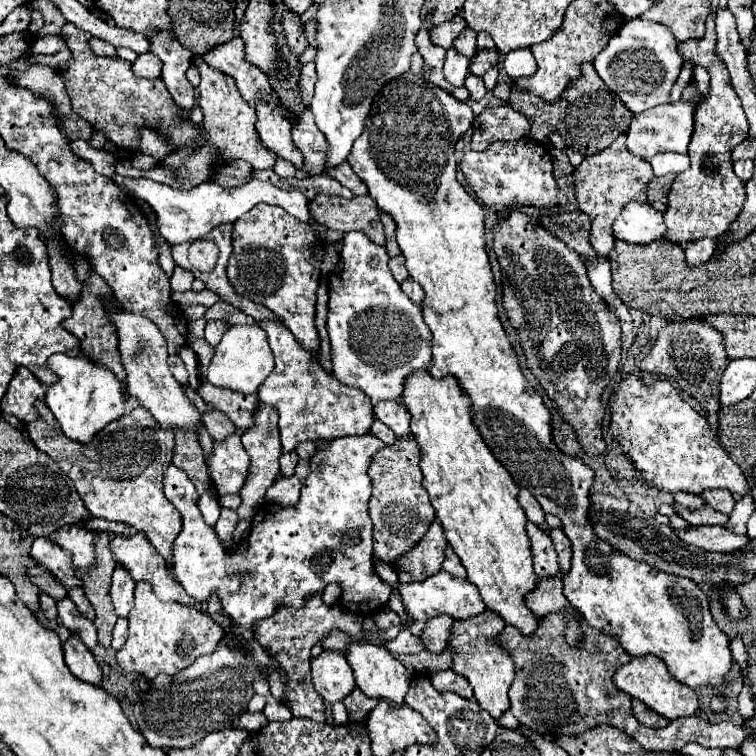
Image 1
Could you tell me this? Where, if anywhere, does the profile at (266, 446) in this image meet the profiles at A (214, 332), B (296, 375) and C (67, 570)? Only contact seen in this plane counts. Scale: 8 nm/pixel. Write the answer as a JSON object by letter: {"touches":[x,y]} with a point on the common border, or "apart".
{"A":"apart","B":{"touches":[277,423]},"C":"apart"}

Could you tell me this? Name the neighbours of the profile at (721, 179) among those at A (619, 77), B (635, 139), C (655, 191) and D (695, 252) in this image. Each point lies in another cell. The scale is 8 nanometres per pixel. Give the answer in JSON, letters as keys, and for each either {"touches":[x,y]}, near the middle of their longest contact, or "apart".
{"A":{"touches":[679,53]},"B":{"touches":[692,119]},"C":{"touches":[670,188]},"D":{"touches":[699,238]}}

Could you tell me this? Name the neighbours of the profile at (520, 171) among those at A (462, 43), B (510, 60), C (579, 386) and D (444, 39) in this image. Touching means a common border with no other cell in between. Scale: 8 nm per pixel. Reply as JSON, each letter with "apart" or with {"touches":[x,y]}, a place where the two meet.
{"A":"apart","B":"apart","C":{"touches":[511,212]},"D":"apart"}

